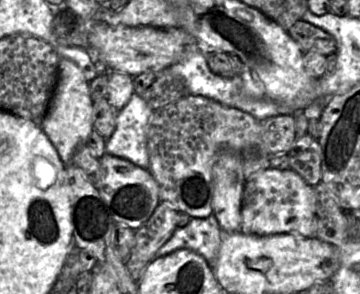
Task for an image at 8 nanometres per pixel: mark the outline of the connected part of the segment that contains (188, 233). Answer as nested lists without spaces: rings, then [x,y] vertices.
[[[213,214],[207,218],[191,218],[186,226],[175,230],[168,241],[158,249],[154,258],[180,249],[189,249],[201,255],[213,266],[222,237],[223,233]]]

